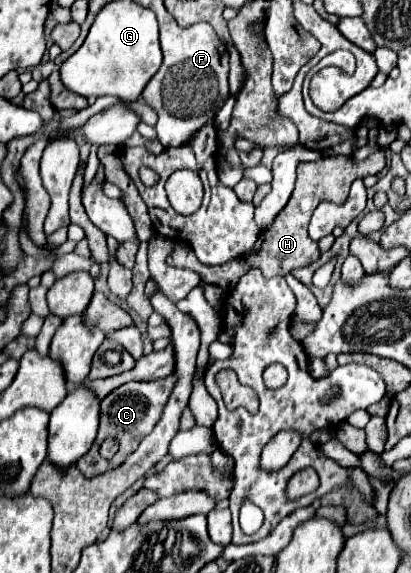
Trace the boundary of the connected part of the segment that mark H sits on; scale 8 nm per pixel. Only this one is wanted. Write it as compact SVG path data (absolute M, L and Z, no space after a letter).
M377 148L377 152L373 152L365 162L353 162L351 158L345 158L345 156L323 156L317 162L299 162L295 188L287 206L279 212L275 222L261 234L261 240L255 244L255 248L249 254L245 254L243 258L237 258L233 262L221 264L221 266L205 266L197 260L197 256L191 250L187 250L181 242L177 242L173 254L169 256L169 264L195 270L199 276L203 276L203 280L207 284L227 284L227 290L231 290L235 286L235 282L239 280L239 276L245 274L245 270L249 270L253 266L261 268L265 278L273 278L277 274L285 276L293 268L307 266L319 258L319 248L307 234L307 226L309 226L311 214L317 208L317 204L321 200L343 204L348 198L349 186L355 178L379 174L383 168L385 168L385 150L383 148Z

